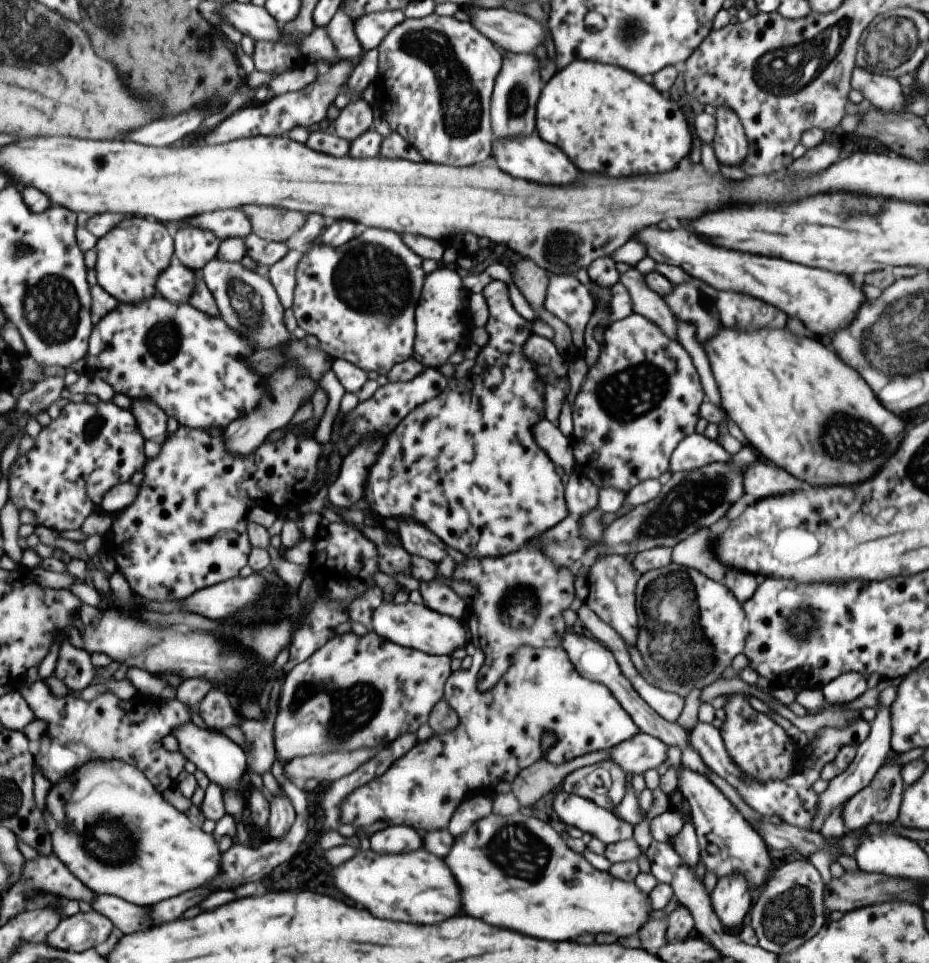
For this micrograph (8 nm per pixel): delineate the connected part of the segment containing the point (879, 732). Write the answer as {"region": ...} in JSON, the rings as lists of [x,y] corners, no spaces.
{"region":[[[882,706],[876,712],[874,719],[870,722],[870,730],[867,738],[856,746],[855,756],[853,760],[851,760],[851,763],[845,770],[833,776],[827,783],[827,788],[825,788],[821,794],[817,795],[815,811],[810,821],[810,828],[807,828],[807,831],[817,833],[827,819],[827,816],[829,816],[833,810],[845,805],[849,798],[852,798],[859,790],[862,790],[862,788],[865,788],[865,786],[869,784],[875,772],[877,772],[879,767],[883,764],[887,752],[891,750],[890,736],[891,714],[889,714],[889,706]]]}

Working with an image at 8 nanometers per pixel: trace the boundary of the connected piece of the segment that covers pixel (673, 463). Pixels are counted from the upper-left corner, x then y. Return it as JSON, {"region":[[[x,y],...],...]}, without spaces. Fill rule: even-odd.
{"region":[[[693,432],[674,447],[667,470],[669,473],[691,471],[713,462],[731,464],[731,454],[727,453],[717,440],[712,441]]]}

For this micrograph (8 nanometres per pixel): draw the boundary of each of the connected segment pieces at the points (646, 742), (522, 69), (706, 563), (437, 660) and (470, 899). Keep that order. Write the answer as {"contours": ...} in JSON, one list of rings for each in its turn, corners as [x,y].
{"contours":[[[[639,732],[607,750],[609,759],[632,775],[657,768],[666,760],[668,747],[660,739]]],[[[505,50],[490,96],[490,126],[493,138],[529,136],[535,131],[536,104],[543,85],[540,64],[533,54],[513,54]]],[[[701,528],[671,549],[671,560],[677,564],[683,564],[687,568],[695,568],[712,581],[721,583],[724,574],[723,568],[719,562],[715,562],[715,558],[711,558],[711,550],[707,550],[709,540],[711,540],[709,529]]],[[[369,630],[364,636],[356,636],[353,632],[335,635],[328,642],[325,642],[318,650],[315,650],[311,656],[304,659],[303,662],[293,666],[286,675],[281,676],[281,694],[279,694],[279,708],[277,708],[277,720],[273,724],[273,743],[275,744],[275,754],[279,761],[291,760],[293,756],[307,756],[307,754],[329,754],[329,752],[349,752],[357,748],[371,748],[373,738],[375,744],[389,744],[397,736],[403,734],[413,734],[421,724],[427,722],[427,716],[431,712],[437,700],[443,697],[444,683],[452,672],[450,670],[450,657],[447,655],[425,655],[416,649],[409,649],[398,646],[393,642],[381,639]]],[[[521,812],[511,816],[493,816],[490,813],[473,822],[467,831],[455,836],[451,850],[442,862],[455,878],[463,912],[491,926],[509,928],[545,940],[571,940],[579,934],[597,932],[634,936],[641,925],[650,920],[647,916],[651,910],[649,898],[637,890],[633,881],[622,882],[611,878],[606,872],[595,870],[581,854],[569,850],[551,826],[533,816],[523,816]]]]}

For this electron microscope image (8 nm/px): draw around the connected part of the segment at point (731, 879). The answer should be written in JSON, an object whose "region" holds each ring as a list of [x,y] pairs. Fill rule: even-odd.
{"region":[[[733,872],[719,877],[710,893],[710,902],[717,919],[728,931],[737,931],[752,906],[750,886],[744,876]]]}

